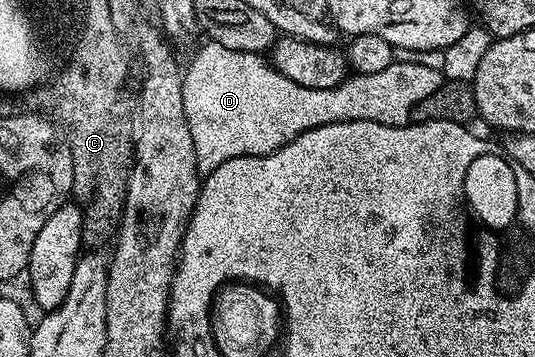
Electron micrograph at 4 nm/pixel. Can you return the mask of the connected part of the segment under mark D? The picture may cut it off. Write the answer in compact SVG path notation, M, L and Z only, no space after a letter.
M206 40L204 44L196 53L189 69L186 68L181 84L184 117L191 132L197 169L203 175L215 171L215 167L219 167L219 163L227 163L227 159L262 157L273 153L303 131L323 127L327 123L374 121L384 125L410 124L412 108L426 99L427 95L438 91L443 82L440 69L425 67L420 63L393 60L391 67L387 67L384 71L375 71L375 75L353 73L335 87L326 89L303 87L299 83L291 83L291 79L287 79L287 75L273 68L264 56L231 51L210 40Z

